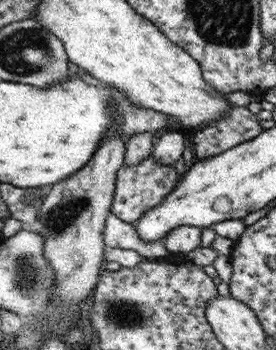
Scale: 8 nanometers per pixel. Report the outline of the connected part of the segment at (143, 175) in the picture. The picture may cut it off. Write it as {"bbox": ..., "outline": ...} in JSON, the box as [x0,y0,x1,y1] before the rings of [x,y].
{"bbox":[113,156,179,226],"outline":[[[153,156],[145,158],[137,166],[122,166],[116,176],[116,192],[113,199],[113,214],[128,226],[131,226],[147,210],[162,204],[163,198],[175,188],[179,176],[173,165],[159,164]]]}

